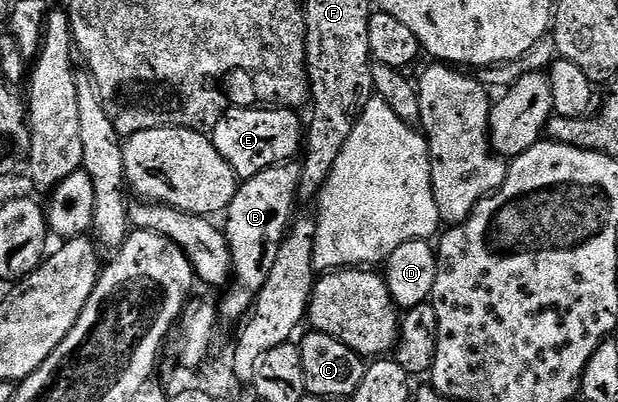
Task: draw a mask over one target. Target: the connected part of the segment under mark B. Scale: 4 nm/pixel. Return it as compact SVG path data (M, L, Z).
M296 161L277 163L274 167L262 169L262 173L243 180L237 186L234 201L230 201L226 212L228 220L222 223L222 230L224 236L228 238L228 248L232 258L232 277L226 290L221 294L225 295L218 299L218 315L221 320L240 318L243 320L255 307L258 293L262 293L262 285L266 285L266 281L270 278L270 269L274 269L274 261L278 258L278 249L293 222L292 205L298 201L299 187L300 165Z

